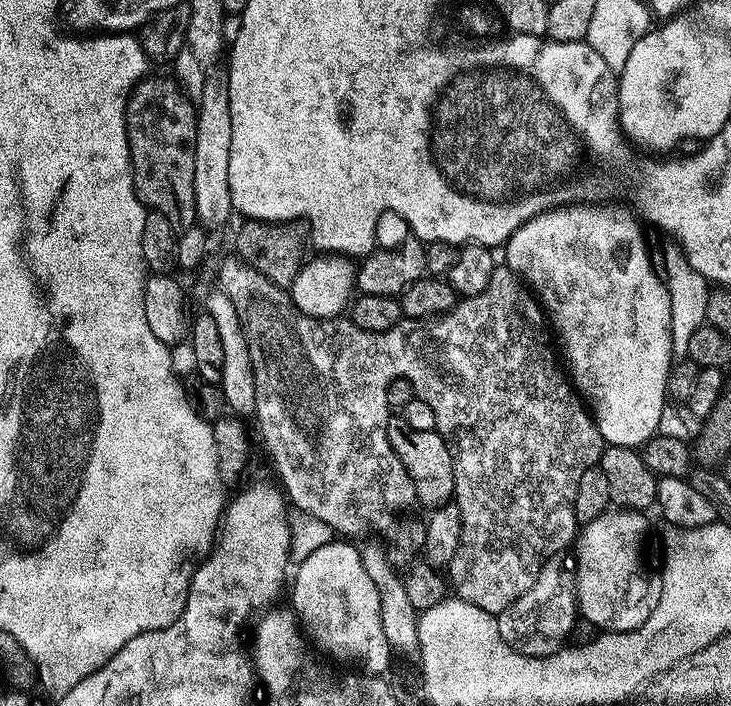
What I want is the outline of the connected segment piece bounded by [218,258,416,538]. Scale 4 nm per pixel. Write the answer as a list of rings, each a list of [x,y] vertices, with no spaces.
[[[231,259],[220,264],[218,288],[234,302],[242,322],[254,370],[254,419],[260,423],[264,448],[280,475],[279,487],[291,507],[293,504],[299,513],[326,522],[341,537],[356,538],[352,536],[358,535],[371,520],[415,505],[414,482],[410,482],[406,466],[398,462],[398,454],[394,454],[386,434],[390,415],[386,388],[391,382],[380,376],[380,340],[384,336],[362,330],[348,318],[319,320],[307,316],[294,306],[289,289],[270,282],[266,274],[257,272],[245,260]]]

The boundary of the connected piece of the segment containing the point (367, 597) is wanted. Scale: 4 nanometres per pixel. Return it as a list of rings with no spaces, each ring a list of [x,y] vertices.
[[[340,538],[333,539],[331,544],[318,546],[318,550],[310,554],[310,558],[301,560],[295,565],[296,577],[293,580],[291,577],[290,580],[290,588],[292,584],[290,607],[295,612],[305,637],[325,657],[333,656],[328,658],[333,661],[341,660],[344,663],[341,665],[355,666],[368,674],[384,674],[392,656],[394,657],[394,649],[386,642],[386,634],[382,631],[382,606],[378,602],[378,586],[374,586],[370,574],[366,574],[366,566],[362,566],[360,548],[352,544],[355,543],[345,542]]]

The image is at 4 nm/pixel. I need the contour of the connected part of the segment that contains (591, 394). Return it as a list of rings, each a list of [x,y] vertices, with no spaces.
[[[575,202],[557,208],[550,208],[546,212],[539,212],[534,218],[530,218],[503,245],[503,263],[511,268],[540,301],[545,313],[550,317],[551,327],[560,335],[559,347],[562,349],[563,359],[568,359],[567,367],[570,369],[570,379],[579,395],[585,401],[592,400],[596,428],[600,432],[605,445],[613,444],[623,448],[639,449],[651,436],[660,431],[660,419],[662,410],[666,407],[666,393],[668,391],[668,372],[674,363],[672,350],[672,315],[670,314],[670,294],[664,285],[663,275],[658,271],[654,263],[654,256],[648,253],[648,244],[644,241],[644,232],[640,229],[641,221],[631,211],[624,208],[611,208],[608,204],[584,204]]]

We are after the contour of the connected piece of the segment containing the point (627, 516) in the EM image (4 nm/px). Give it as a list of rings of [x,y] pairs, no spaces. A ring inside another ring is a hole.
[[[609,510],[601,513],[600,516],[589,521],[579,529],[574,541],[576,548],[576,602],[578,612],[581,617],[590,622],[594,622],[597,630],[606,632],[633,632],[636,628],[641,628],[650,618],[651,607],[628,608],[628,604],[636,604],[640,600],[640,595],[651,597],[654,588],[648,585],[648,576],[644,573],[644,568],[640,565],[640,543],[644,540],[644,535],[648,532],[648,520],[643,511],[640,510]],[[592,604],[616,604],[616,608],[595,608]]]

